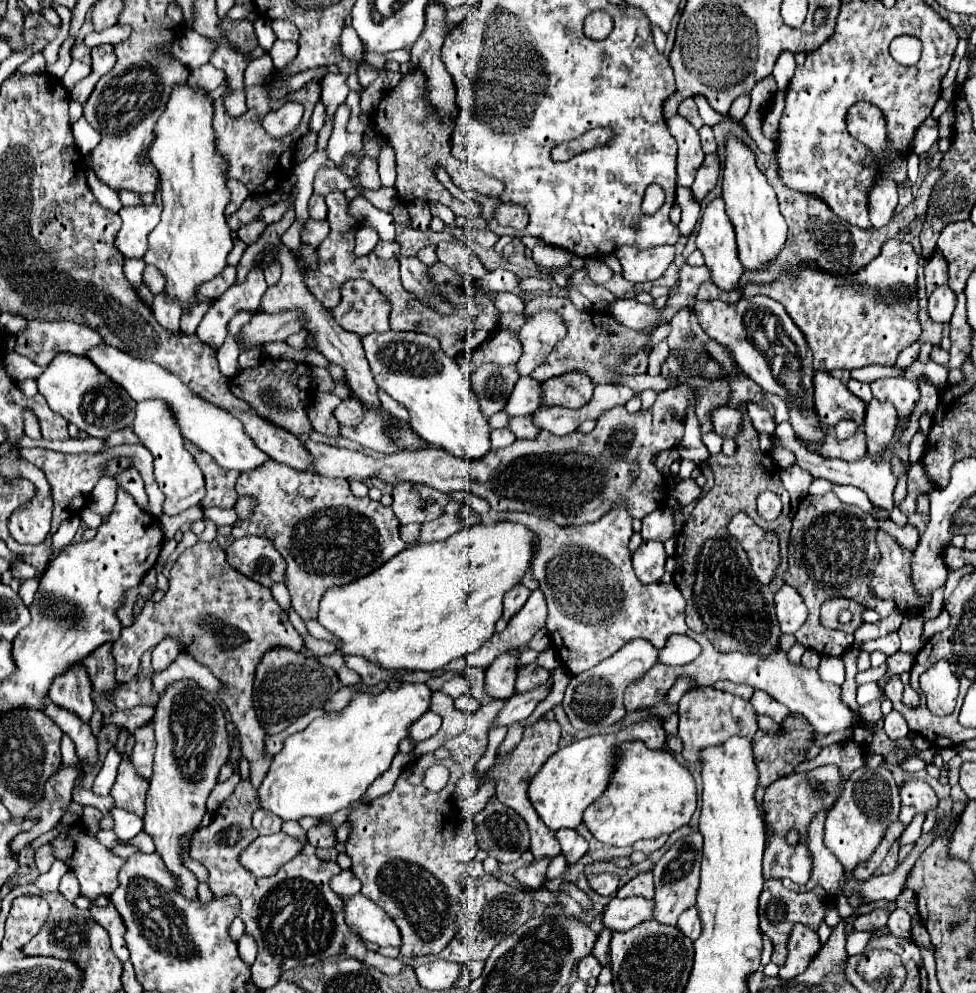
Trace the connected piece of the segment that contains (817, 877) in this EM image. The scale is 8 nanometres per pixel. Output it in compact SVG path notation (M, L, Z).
M816 816L814 824L810 824L808 842L814 852L814 866L809 883L804 887L805 891L814 887L824 888L828 896L838 898L844 892L846 876L838 858L824 846L824 820L826 816Z

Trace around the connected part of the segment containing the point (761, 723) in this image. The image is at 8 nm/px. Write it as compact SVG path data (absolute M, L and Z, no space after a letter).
M758 715L758 727L769 734L778 734L782 732L782 726L774 722L770 717L765 715Z

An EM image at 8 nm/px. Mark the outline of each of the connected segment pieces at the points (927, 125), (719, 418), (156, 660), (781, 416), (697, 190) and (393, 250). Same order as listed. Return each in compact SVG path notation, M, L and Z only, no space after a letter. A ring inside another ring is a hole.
M928 116L926 118L926 122L922 122L922 126L918 126L918 130L916 130L916 136L914 136L914 140L912 140L912 154L918 154L918 156L924 156L928 150L930 150L930 146L938 140L938 120L936 118L932 118L932 116Z
M724 406L724 408L714 410L712 422L714 422L714 432L720 434L722 438L736 440L742 432L742 412L736 408Z
M164 640L162 644L158 644L152 652L152 668L154 672L162 672L166 670L178 656L178 642L176 640Z
M762 392L762 396L768 400L768 402L772 402L772 406L774 406L774 418L776 418L776 422L780 424L780 422L784 422L784 420L788 420L788 408L786 408L786 404L778 398L778 396L774 396L774 394L770 394L770 392Z
M708 154L706 160L702 162L696 180L692 184L692 192L698 198L698 202L702 202L702 198L716 186L718 180L718 172L720 172L720 160L718 154Z
M378 242L374 252L380 256L380 258L396 258L400 254L400 244L398 242Z

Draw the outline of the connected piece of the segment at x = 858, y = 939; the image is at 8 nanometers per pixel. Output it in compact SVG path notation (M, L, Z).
M884 926L884 928L880 928L880 930L852 932L852 934L848 936L848 942L846 942L846 950L848 950L848 954L852 954L852 956L858 954L858 956L860 956L860 954L864 952L864 948L866 948L866 944L868 944L868 940L870 940L872 936L890 936L890 928Z

